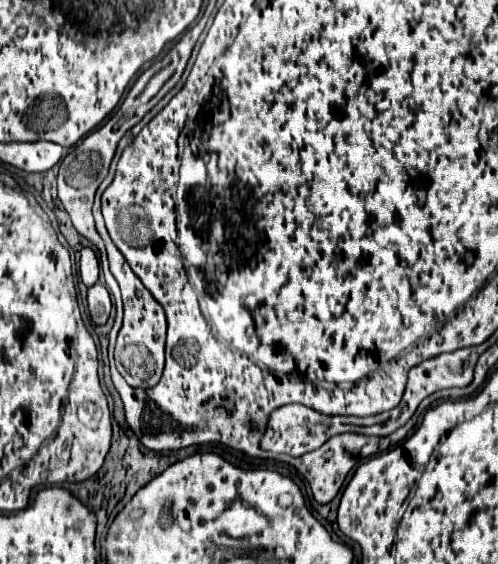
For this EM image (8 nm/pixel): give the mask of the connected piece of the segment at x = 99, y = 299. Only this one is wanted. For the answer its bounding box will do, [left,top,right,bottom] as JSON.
[87,283,111,325]

